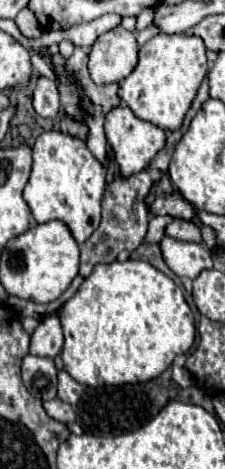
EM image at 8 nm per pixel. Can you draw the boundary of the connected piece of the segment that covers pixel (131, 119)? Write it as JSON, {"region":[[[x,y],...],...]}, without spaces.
{"region":[[[115,107],[113,111],[109,111],[109,115],[105,117],[105,133],[107,133],[107,143],[115,151],[119,173],[123,177],[145,169],[151,163],[151,159],[157,155],[157,151],[161,151],[165,145],[165,131],[149,121],[135,117],[129,107]]]}

